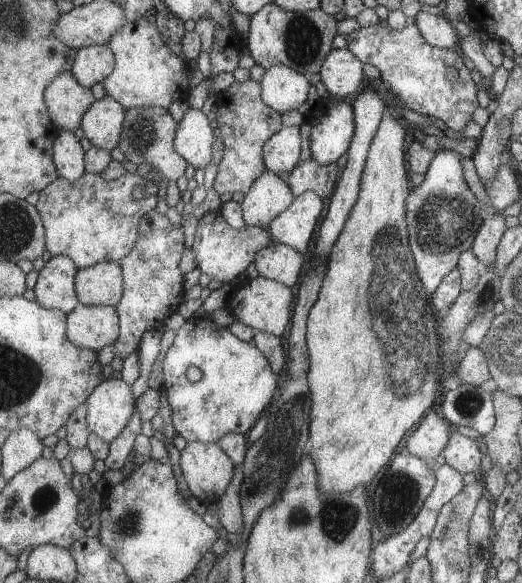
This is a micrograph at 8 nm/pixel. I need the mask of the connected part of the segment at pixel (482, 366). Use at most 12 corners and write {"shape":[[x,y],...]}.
{"shape":[[468,348],[454,374],[480,387],[491,378],[484,348]]}

